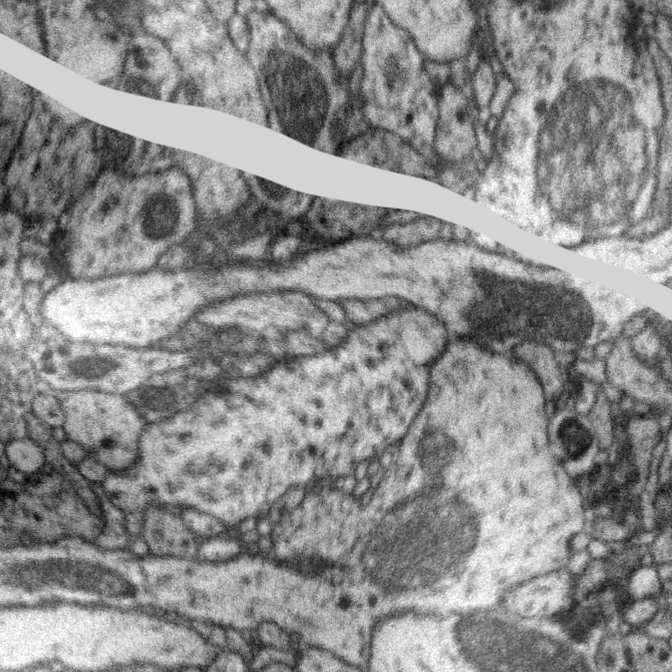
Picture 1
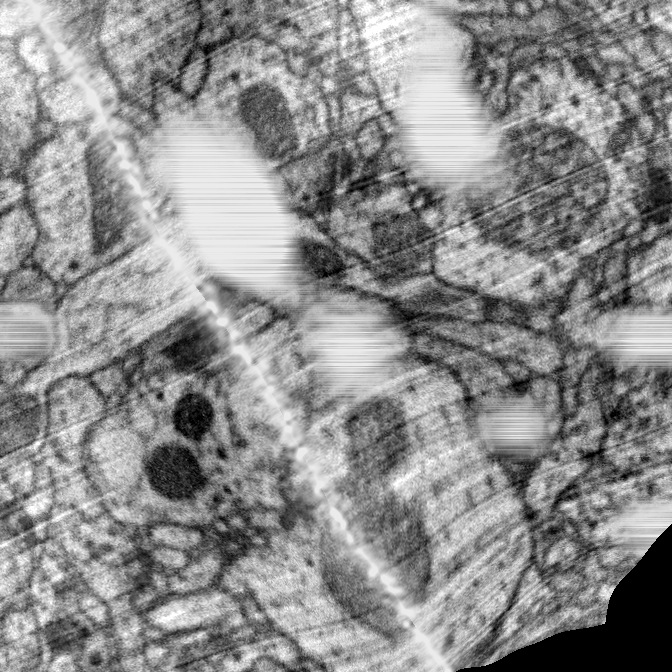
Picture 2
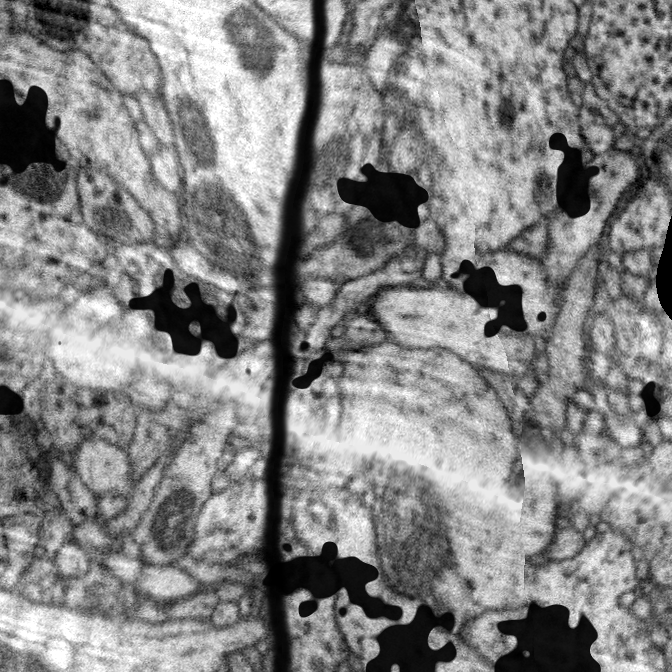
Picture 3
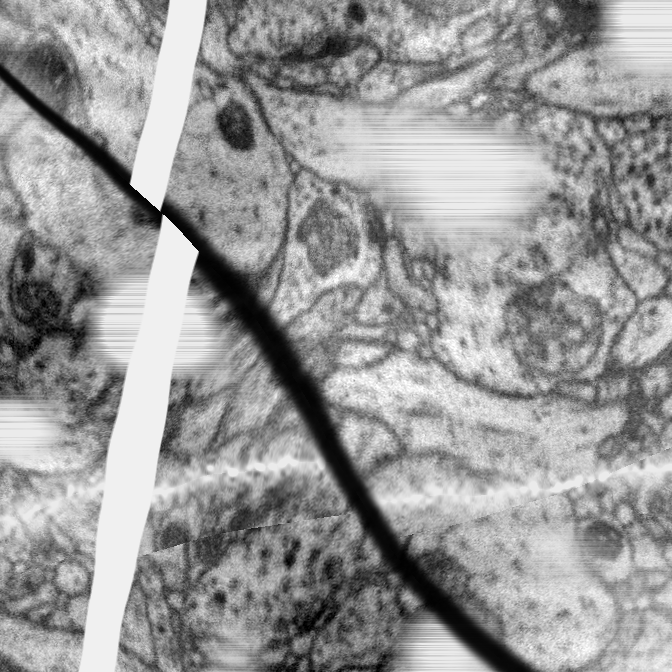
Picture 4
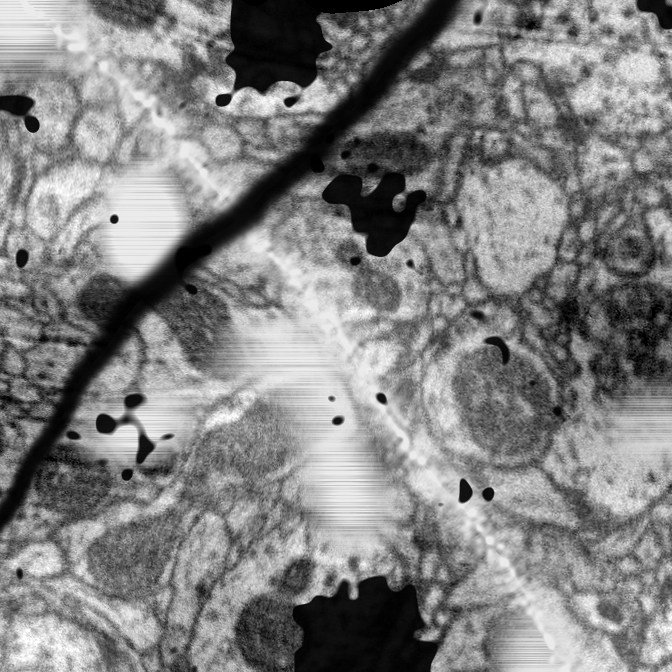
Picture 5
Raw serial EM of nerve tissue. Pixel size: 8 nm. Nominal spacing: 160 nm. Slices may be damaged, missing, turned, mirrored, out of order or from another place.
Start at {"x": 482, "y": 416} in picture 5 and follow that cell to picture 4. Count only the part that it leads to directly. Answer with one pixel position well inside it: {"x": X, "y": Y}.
{"x": 352, "y": 354}

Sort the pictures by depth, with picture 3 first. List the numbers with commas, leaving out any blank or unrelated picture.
3, 4, 1, 2, 5

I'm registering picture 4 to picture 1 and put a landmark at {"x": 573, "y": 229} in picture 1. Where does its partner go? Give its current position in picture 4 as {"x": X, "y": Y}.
{"x": 536, "y": 391}

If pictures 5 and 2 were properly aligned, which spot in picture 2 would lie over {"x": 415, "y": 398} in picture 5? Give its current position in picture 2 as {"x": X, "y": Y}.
{"x": 322, "y": 241}

